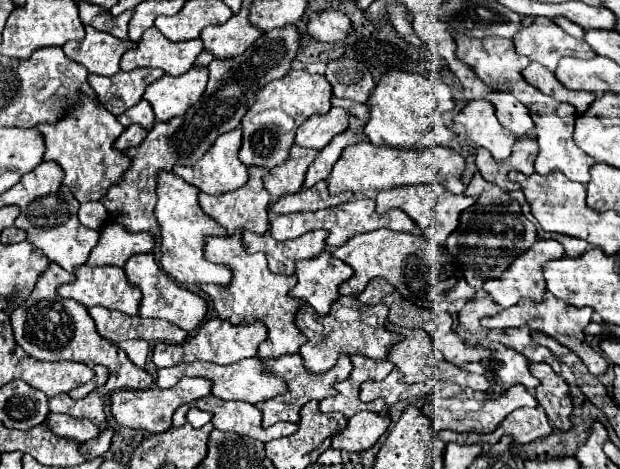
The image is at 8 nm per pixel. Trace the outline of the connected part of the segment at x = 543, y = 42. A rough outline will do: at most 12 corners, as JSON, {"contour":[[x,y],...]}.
{"contour":[[547,17],[515,35],[515,51],[555,71],[561,57],[593,59]]}

